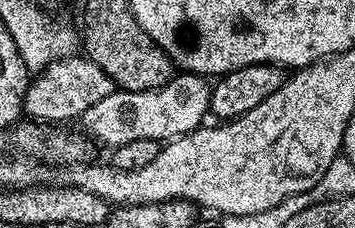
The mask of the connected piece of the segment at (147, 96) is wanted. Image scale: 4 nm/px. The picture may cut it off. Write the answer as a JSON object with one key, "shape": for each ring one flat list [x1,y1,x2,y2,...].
{"shape":[[183,71,172,76,165,87,157,87,153,91,112,91,83,113,82,128,92,138,95,136,97,140,104,141,107,147,133,143,133,139,166,143,184,133,193,133,204,124,203,116,208,116,211,107,211,86,212,82,206,76]]}

